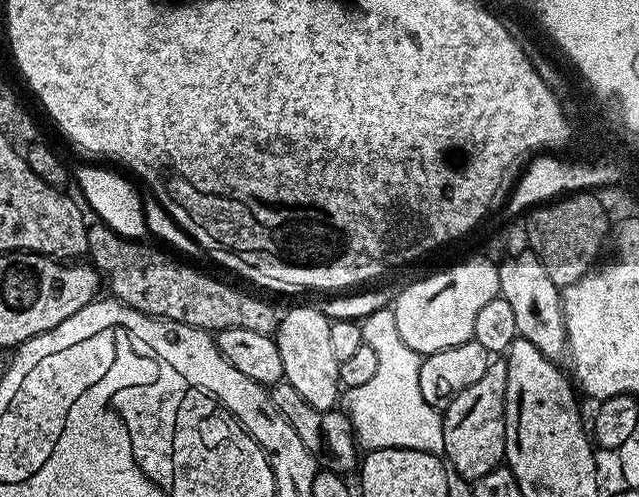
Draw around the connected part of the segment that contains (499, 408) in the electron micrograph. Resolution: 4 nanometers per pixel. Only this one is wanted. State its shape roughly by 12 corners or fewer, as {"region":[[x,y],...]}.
{"region":[[506,358],[442,412],[446,462],[463,479],[505,459]]}

